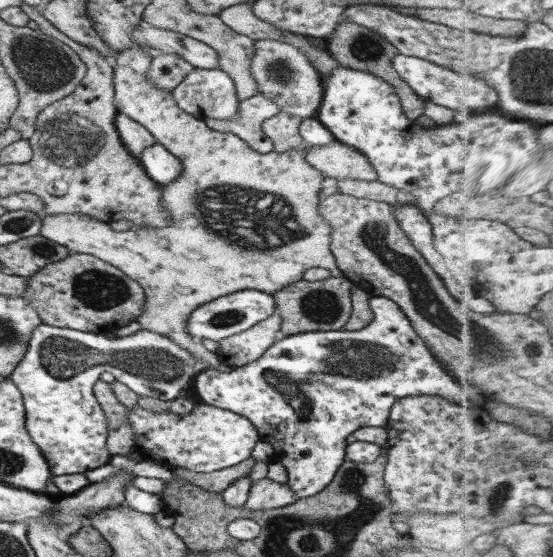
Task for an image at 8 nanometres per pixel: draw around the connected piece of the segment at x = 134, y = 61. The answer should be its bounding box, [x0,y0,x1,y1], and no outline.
[39,47,343,369]

